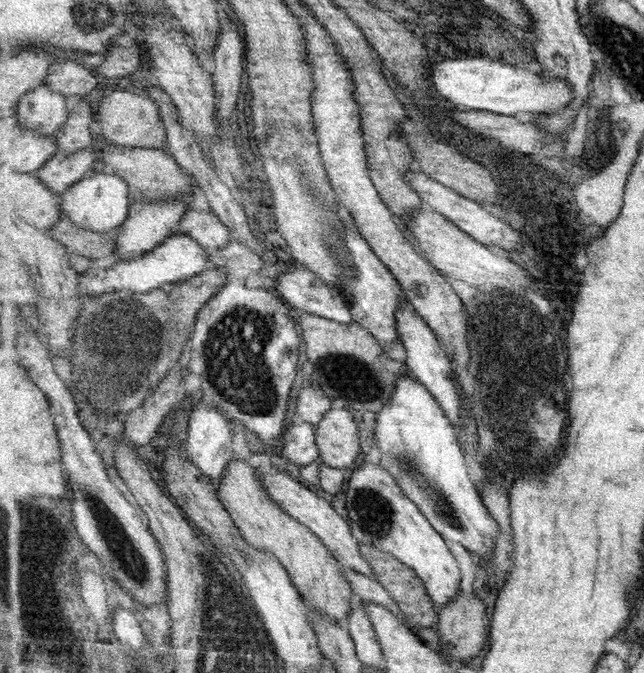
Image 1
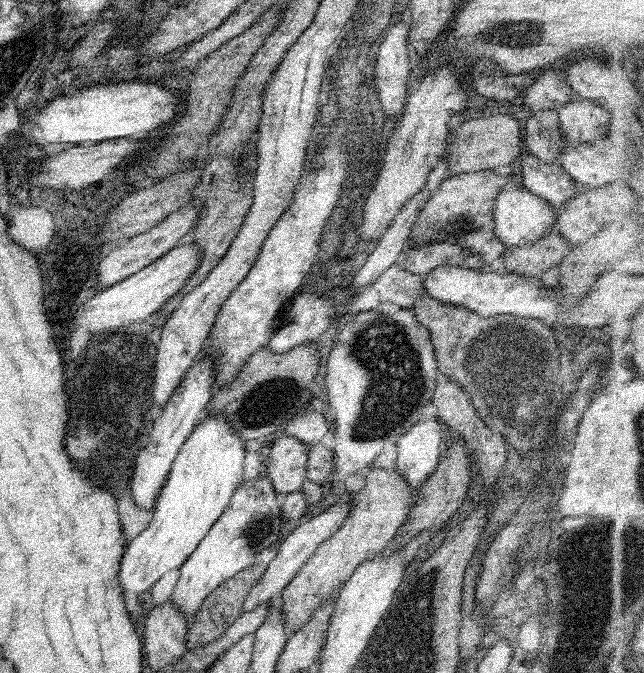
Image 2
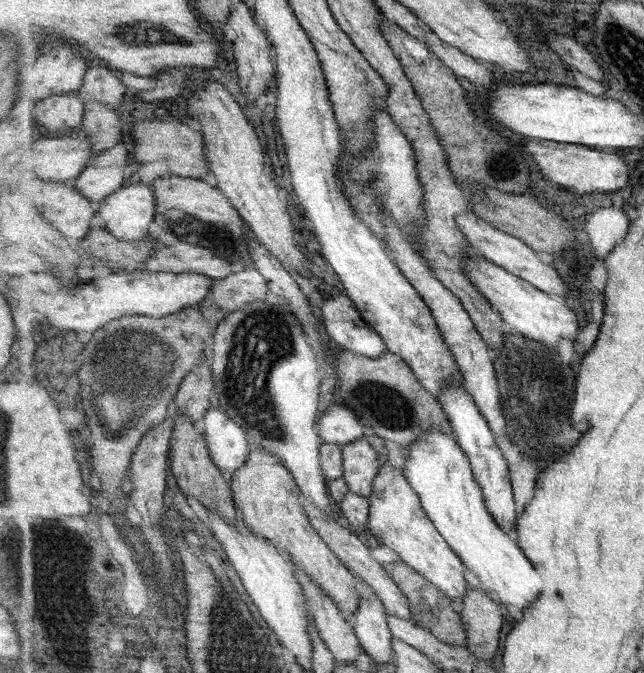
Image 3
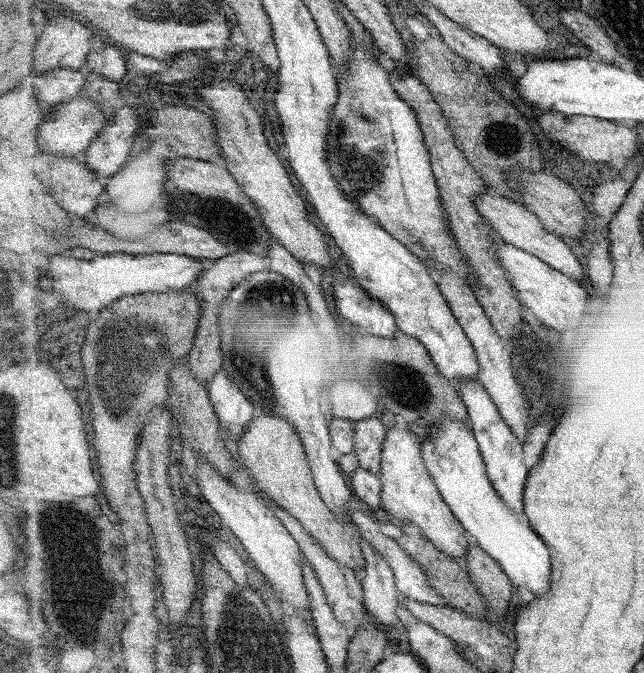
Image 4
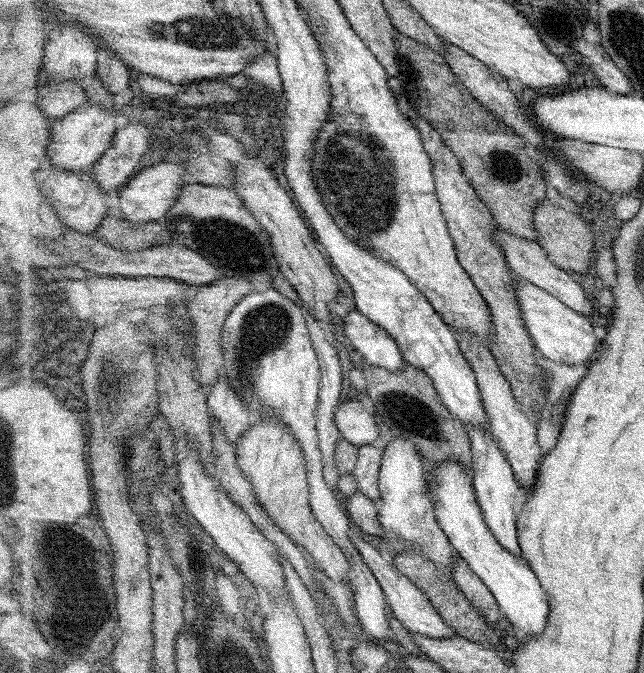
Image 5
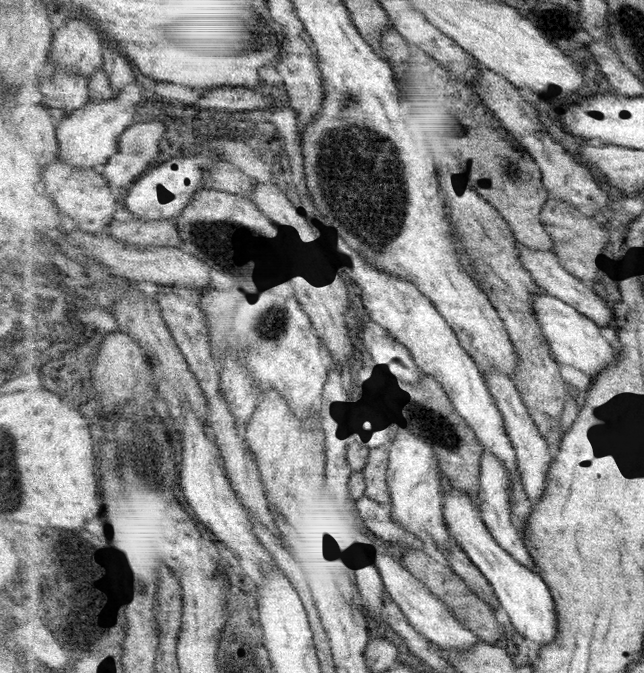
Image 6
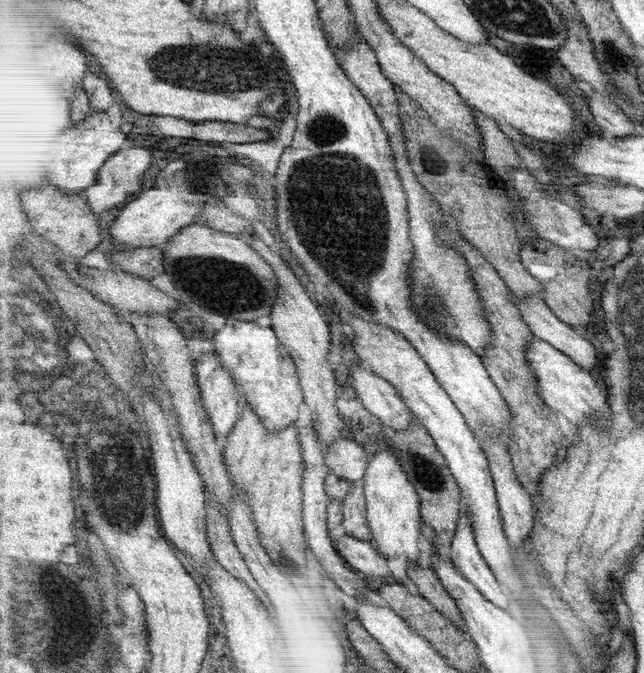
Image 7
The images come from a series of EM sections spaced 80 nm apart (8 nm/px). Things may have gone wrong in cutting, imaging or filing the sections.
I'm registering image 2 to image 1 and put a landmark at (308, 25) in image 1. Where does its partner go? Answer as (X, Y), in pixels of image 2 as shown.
(314, 48)

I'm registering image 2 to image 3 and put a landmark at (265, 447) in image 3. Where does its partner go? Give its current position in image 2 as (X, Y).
(378, 447)

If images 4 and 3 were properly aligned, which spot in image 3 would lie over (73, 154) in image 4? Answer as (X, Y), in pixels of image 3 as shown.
(73, 173)

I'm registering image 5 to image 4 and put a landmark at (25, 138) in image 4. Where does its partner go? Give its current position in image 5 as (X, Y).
(25, 156)

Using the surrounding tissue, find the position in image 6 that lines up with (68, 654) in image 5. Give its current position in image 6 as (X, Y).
(73, 658)

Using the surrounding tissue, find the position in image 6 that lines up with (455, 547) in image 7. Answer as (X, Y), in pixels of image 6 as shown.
(482, 512)

